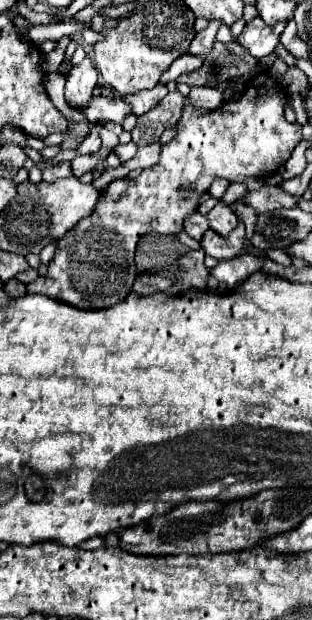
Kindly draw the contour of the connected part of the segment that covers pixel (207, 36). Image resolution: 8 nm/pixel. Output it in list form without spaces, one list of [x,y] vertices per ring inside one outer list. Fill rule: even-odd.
[[[210,22],[208,28],[204,28],[202,32],[198,32],[194,36],[192,44],[190,44],[190,52],[192,54],[208,54],[212,50],[212,46],[214,46],[214,36],[216,36],[216,32],[218,32],[220,26],[222,26],[220,22]]]

